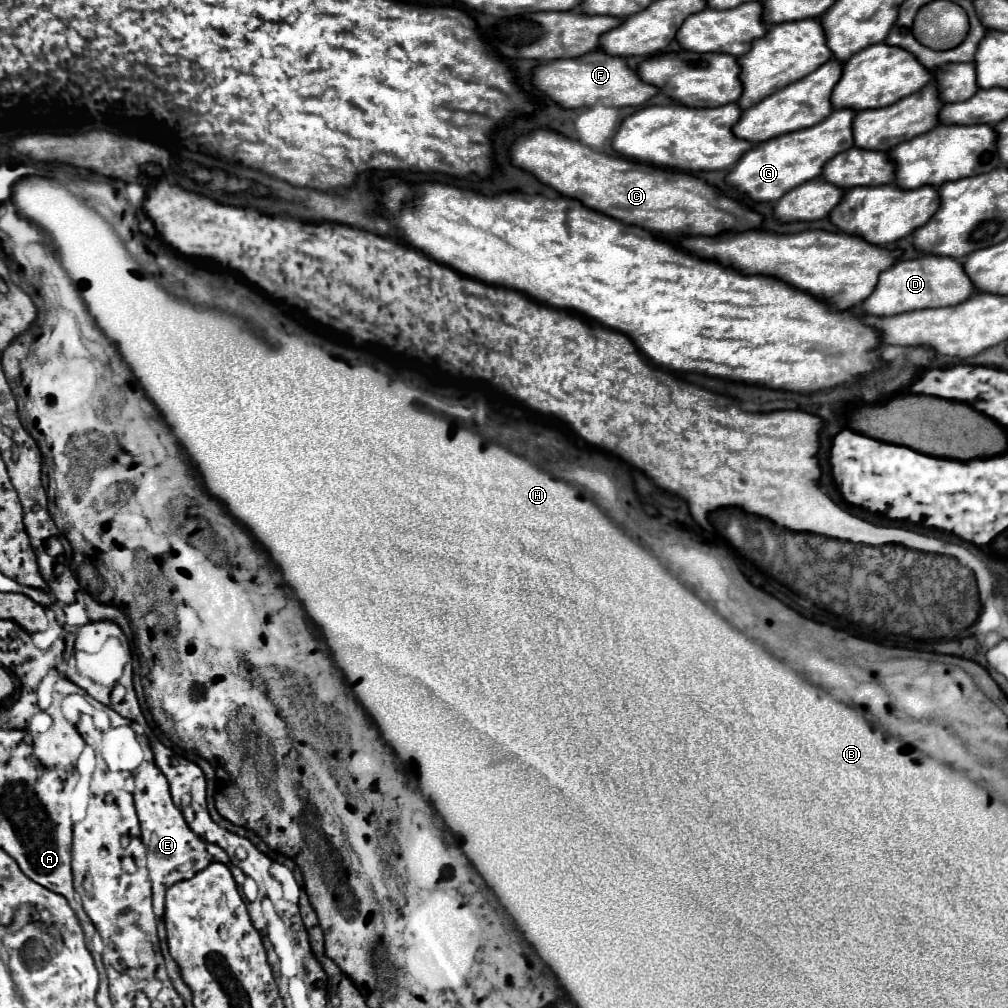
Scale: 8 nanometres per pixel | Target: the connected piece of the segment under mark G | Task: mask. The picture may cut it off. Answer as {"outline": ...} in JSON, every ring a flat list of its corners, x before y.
{"outline":[[834,109,830,117,814,127,794,131,790,135,780,135,778,139,770,139,766,143,758,143,738,161,734,171,730,171,730,175,726,177,728,185,732,185,740,193,746,193,754,201,778,201,782,195,802,185,804,181,820,177,822,167,834,155,854,147,854,117,854,109]]}

